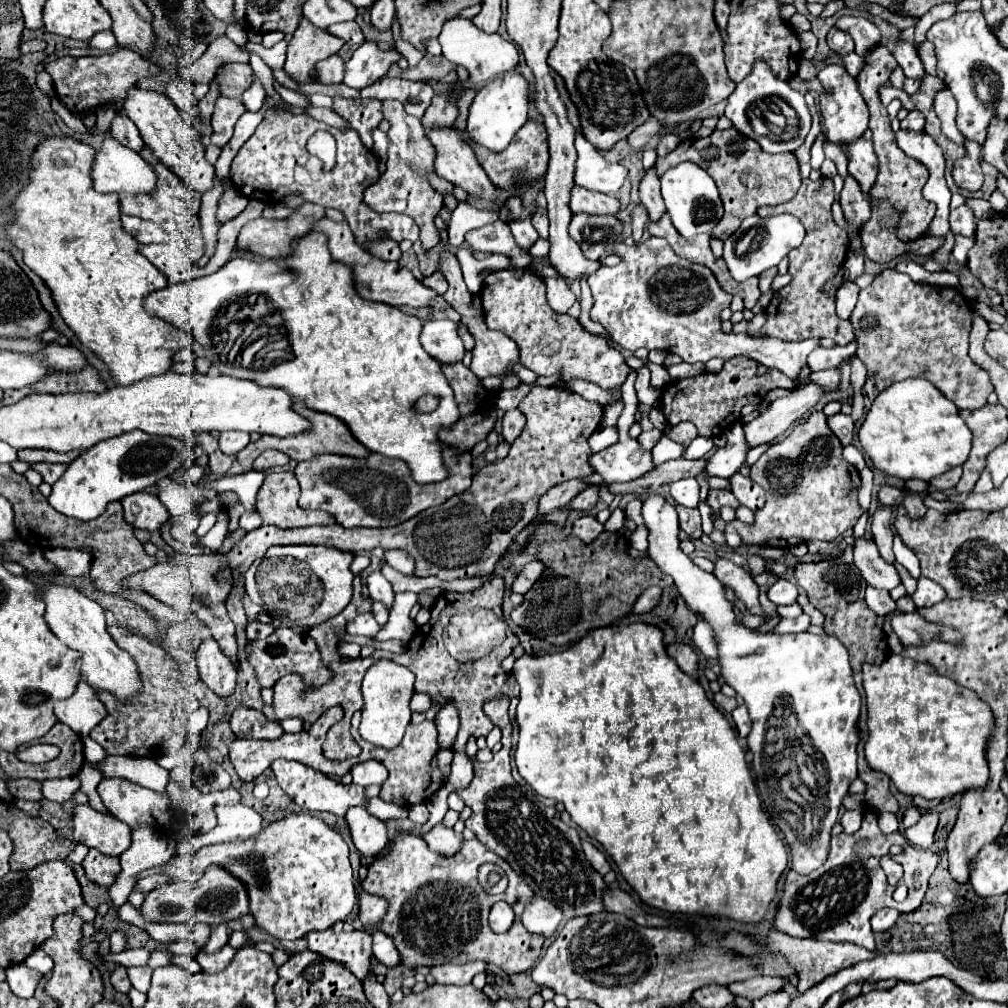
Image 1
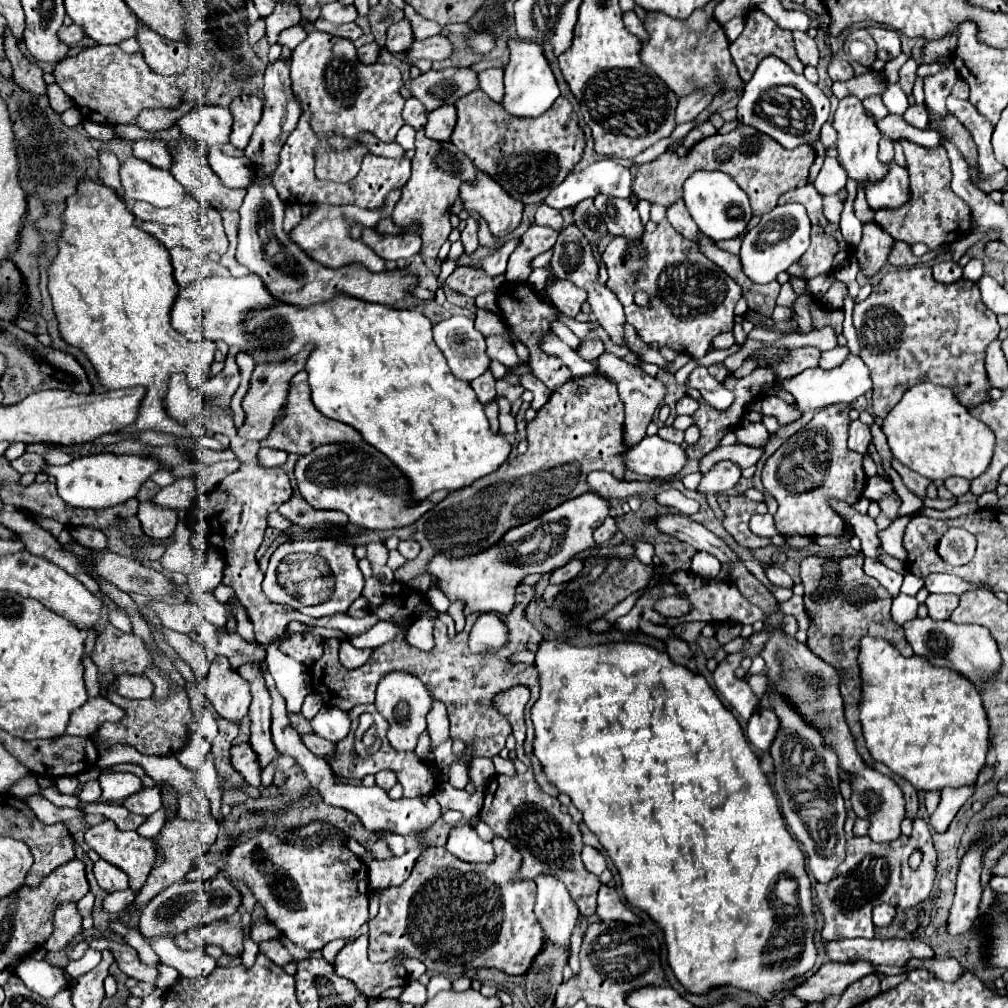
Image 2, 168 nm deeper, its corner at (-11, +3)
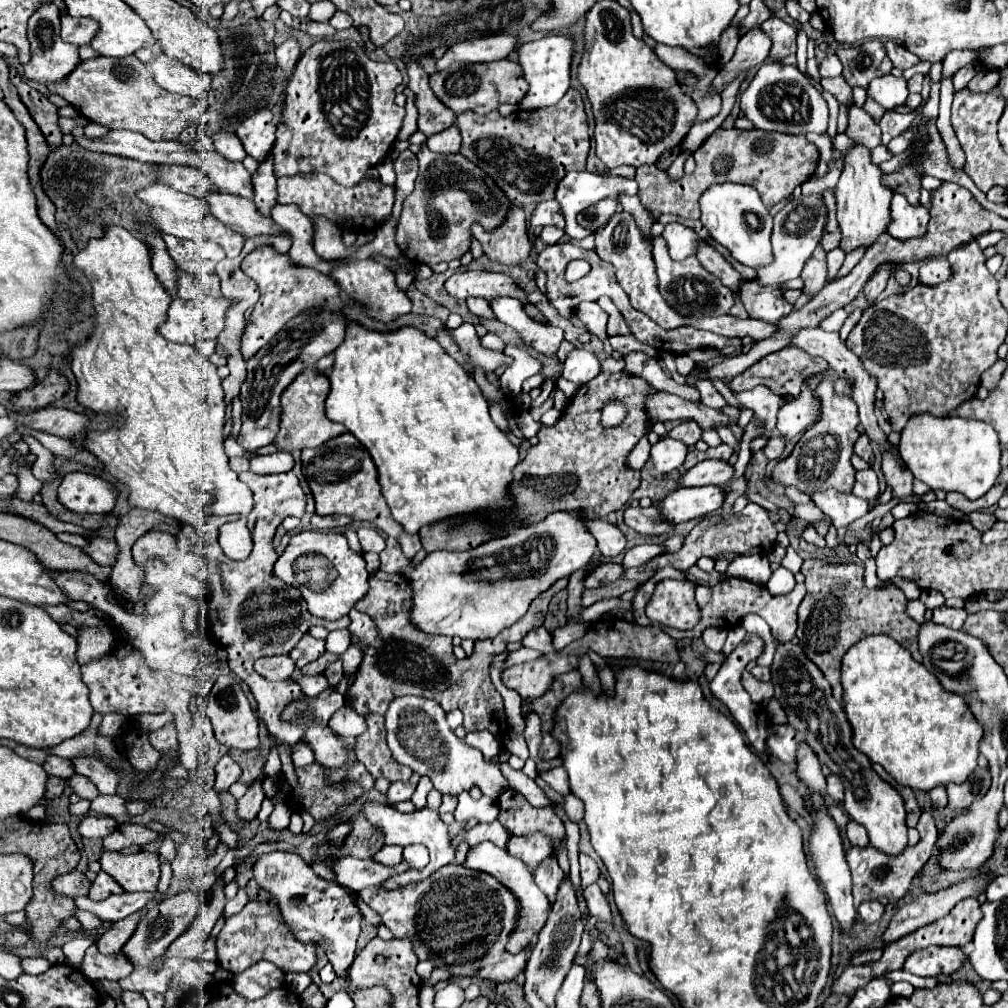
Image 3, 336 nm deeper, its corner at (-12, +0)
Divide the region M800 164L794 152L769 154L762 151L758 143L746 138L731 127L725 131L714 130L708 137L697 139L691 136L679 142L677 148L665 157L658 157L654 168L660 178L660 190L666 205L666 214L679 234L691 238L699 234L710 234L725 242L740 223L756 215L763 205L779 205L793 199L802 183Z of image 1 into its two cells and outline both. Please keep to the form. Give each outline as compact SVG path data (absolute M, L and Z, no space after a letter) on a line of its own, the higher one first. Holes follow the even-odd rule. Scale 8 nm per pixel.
M731 127L725 131L714 130L708 137L697 139L691 136L679 142L677 148L665 157L658 157L654 168L661 178L668 169L677 164L690 162L704 169L715 180L724 205L721 222L713 228L712 234L725 242L740 223L747 217L756 215L763 205L779 205L793 199L802 183L800 164L794 152L769 154L762 151L758 143L746 138Z
M683 162L668 169L660 178L660 190L666 205L666 214L669 214L681 236L691 238L699 234L711 235L713 228L723 218L724 205L715 180L698 165Z

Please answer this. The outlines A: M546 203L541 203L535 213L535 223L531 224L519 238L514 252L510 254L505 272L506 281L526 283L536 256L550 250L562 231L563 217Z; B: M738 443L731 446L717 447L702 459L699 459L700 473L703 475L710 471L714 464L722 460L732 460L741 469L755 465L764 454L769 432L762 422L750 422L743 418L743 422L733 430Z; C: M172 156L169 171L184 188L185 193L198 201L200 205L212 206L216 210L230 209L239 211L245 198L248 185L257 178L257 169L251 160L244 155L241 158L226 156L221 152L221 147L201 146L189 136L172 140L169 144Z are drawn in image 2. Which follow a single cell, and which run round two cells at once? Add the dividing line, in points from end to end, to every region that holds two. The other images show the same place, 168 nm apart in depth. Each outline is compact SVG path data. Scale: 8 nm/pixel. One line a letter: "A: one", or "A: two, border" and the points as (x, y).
A: two, border (535, 223), (551, 227), (558, 233)
B: two, border (739, 442), (745, 442), (750, 445), (764, 443)
C: two, border (203, 146), (205, 159), (209, 167), (219, 177), (219, 180), (227, 187), (246, 189)

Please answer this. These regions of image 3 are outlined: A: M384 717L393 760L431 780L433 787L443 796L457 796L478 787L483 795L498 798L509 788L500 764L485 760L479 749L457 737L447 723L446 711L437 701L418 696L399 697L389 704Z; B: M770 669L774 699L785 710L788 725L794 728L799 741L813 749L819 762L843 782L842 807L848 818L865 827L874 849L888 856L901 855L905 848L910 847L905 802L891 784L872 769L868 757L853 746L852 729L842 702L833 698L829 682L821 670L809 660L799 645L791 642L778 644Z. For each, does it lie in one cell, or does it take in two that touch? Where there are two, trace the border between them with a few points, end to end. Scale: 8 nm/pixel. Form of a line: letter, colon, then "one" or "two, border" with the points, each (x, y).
A: one
B: one

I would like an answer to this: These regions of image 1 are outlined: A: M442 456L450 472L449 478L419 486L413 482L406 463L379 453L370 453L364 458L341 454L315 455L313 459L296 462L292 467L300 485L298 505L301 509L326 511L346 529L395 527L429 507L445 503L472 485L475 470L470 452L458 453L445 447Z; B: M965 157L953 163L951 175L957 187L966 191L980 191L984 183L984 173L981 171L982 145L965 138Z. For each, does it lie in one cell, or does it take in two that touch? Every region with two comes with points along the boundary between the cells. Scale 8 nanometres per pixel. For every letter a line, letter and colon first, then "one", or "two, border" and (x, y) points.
A: one
B: one

